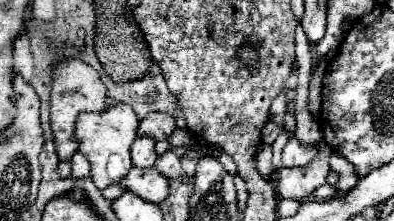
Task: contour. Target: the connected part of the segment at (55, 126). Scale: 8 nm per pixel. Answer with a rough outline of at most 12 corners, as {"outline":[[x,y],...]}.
{"outline":[[65,62],[53,84],[51,130],[59,160],[77,152],[81,112],[109,106],[85,62]]}

